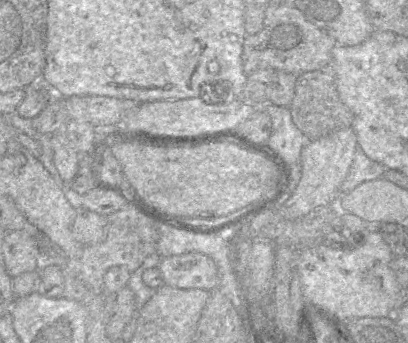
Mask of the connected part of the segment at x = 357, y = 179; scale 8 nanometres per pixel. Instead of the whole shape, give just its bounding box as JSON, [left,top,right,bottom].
[340,147,389,196]

